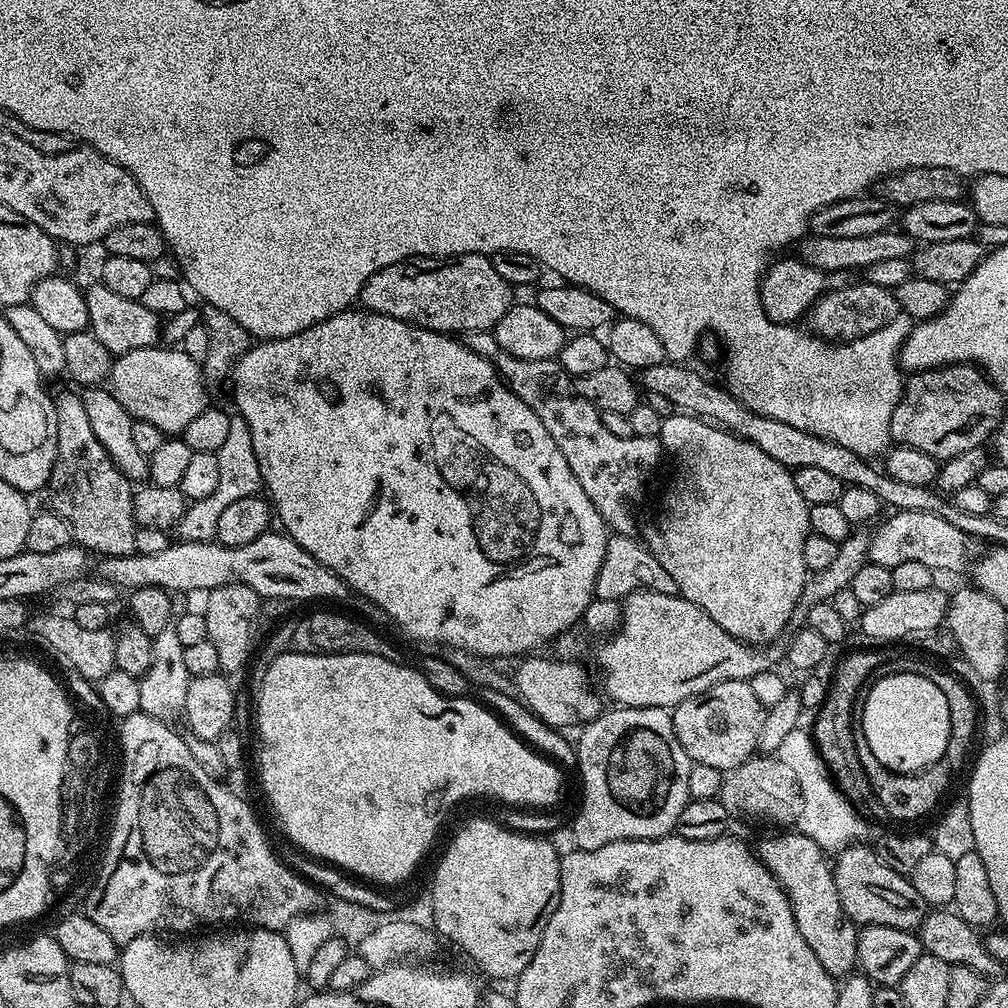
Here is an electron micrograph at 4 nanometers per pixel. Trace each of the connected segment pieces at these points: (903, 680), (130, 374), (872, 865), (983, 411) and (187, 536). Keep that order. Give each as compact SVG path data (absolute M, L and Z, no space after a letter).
M894 673L875 681L863 697L858 724L864 730L870 750L874 750L874 758L878 758L878 762L882 762L882 766L891 772L923 772L943 758L950 742L950 717L946 698L942 690L930 682L930 678L922 678L916 673Z
M179 347L143 348L116 356L112 362L110 391L133 420L145 420L165 434L183 434L197 414L210 407L203 367Z
M859 842L851 847L844 847L835 853L834 863L831 865L834 886L838 892L838 902L842 902L842 910L848 919L857 926L873 924L874 926L894 926L904 932L919 929L926 915L926 905L922 898L918 898L918 890L914 890L911 879L905 873L895 872L867 843Z
M944 364L941 368L927 368L925 372L911 373L904 381L904 393L890 418L890 434L896 444L914 446L922 454L930 454L938 461L954 458L965 450L981 447L984 439L991 437L1005 419L1005 393L997 390L996 385L974 364Z
M239 414L230 415L230 430L222 450L218 450L215 454L219 467L218 487L210 494L210 498L189 503L178 525L181 541L203 544L215 541L222 510L229 508L233 502L238 502L238 498L250 498L261 491L264 479L262 470L258 466L258 458L254 458L254 438L250 438L250 426L246 426L246 422Z

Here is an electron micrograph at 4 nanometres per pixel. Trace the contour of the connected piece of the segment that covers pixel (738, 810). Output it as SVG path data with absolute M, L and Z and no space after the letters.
M768 754L753 756L742 766L725 773L719 797L723 806L733 817L764 818L780 828L791 827L800 813L800 791L797 778L790 766Z

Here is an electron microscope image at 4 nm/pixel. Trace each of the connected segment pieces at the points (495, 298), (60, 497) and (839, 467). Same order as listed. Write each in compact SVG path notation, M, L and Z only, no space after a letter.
M471 252L461 256L413 256L411 260L394 262L378 274L370 274L360 291L359 303L367 311L386 314L398 318L407 324L419 328L428 328L431 332L445 334L463 334L465 332L491 332L497 322L510 310L514 303L514 289L494 271L491 259L487 255Z
M79 391L55 393L54 403L58 418L58 446L52 476L46 485L47 491L52 491L51 511L66 518L73 541L88 549L89 553L96 555L97 552L100 558L133 555L138 527L132 501L133 481L114 466L102 442L98 442Z
M665 362L658 366L650 366L639 373L638 380L645 393L653 392L661 396L668 404L673 404L675 411L689 416L698 416L719 426L723 431L734 436L741 436L746 442L758 446L762 454L770 454L774 462L782 467L795 470L802 466L818 466L823 471L834 474L846 486L862 486L872 490L883 505L890 505L897 511L918 510L922 513L937 514L945 518L951 525L964 528L968 518L954 507L949 499L941 495L930 486L911 486L897 479L889 478L881 469L874 470L867 459L854 454L854 450L846 450L846 446L838 446L838 442L830 442L826 438L818 438L815 434L806 434L806 430L798 430L798 426L790 426L781 420L766 418L754 410L750 410L738 398L734 398L727 387L719 383L711 384L700 372L692 368L684 368L680 362Z

